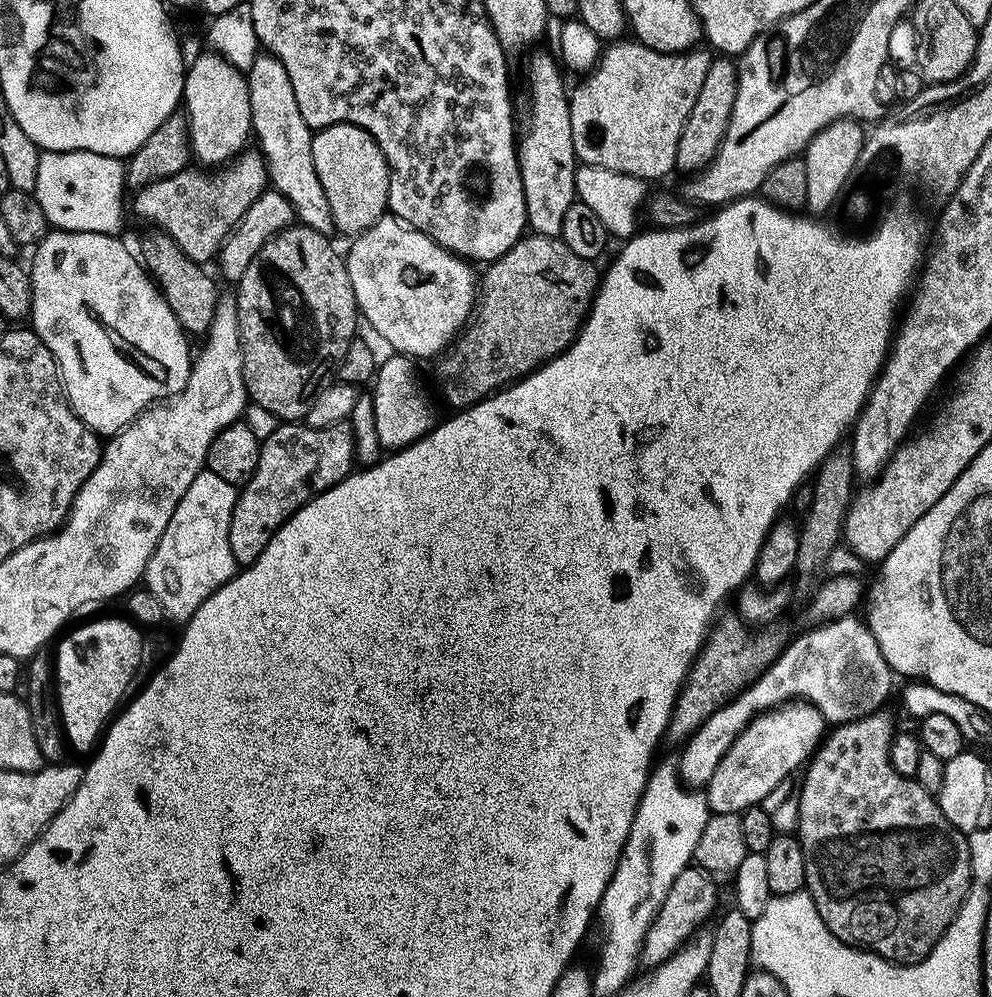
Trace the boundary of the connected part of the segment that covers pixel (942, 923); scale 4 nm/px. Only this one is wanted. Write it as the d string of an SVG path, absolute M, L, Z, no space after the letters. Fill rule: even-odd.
M884 710L871 713L870 715L858 718L854 721L847 721L844 724L835 725L825 735L820 742L820 747L812 753L807 761L804 772L804 785L799 785L798 818L794 824L794 832L802 846L802 854L806 862L806 874L804 882L806 891L811 896L822 922L835 934L844 944L851 944L854 948L859 948L866 952L873 952L875 956L882 957L883 960L891 960L893 964L916 964L942 938L942 934L950 926L950 922L958 914L960 903L966 898L968 887L972 881L972 871L970 870L970 850L968 849L968 837L963 832L959 832L951 822L942 814L940 801L935 795L926 790L915 778L909 778L898 774L890 762L890 746L894 735L892 720Z

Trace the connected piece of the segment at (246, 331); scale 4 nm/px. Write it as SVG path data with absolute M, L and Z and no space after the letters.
M289 226L272 237L270 250L265 247L246 266L235 285L238 330L244 355L244 384L247 399L265 408L280 422L300 422L307 417L308 405L329 379L328 371L339 365L350 342L357 339L358 309L349 292L348 269L343 255L332 249L325 233Z

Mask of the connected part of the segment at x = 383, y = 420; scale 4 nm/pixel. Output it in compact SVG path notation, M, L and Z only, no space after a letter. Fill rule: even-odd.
M392 354L388 361L379 365L374 377L376 392L371 393L374 406L374 422L378 426L380 447L384 450L399 450L427 436L434 427L432 404L416 377L416 368L411 359L403 354Z

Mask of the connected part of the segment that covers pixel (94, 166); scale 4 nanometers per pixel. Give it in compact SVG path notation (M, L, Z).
M41 151L38 158L38 178L36 179L36 201L42 206L49 225L61 232L97 232L119 237L124 224L124 204L120 199L126 189L126 168L117 157L98 154L94 151Z

